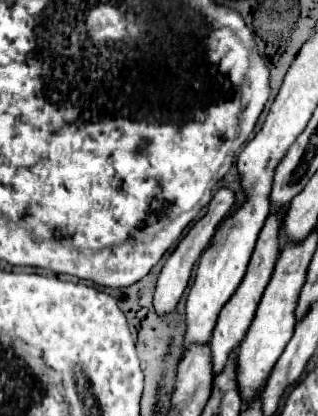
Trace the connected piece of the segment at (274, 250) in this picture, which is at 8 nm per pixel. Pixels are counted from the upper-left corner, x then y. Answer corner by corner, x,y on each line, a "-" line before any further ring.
269,216
265,220
265,226
263,226
263,230
259,234
259,240
257,240
257,246
255,246
255,252
251,256
251,268
247,268
247,276
243,278
243,284
237,288
235,296
231,296
231,300
223,306
223,310
219,314
219,320
217,320
217,326
213,330
213,336
209,340
211,358
213,358
211,360
213,362
213,376
217,376
225,368
229,354
245,338
245,332
247,332
247,328
249,328
249,324
251,324
251,320
255,316
257,304
259,304
259,300
263,296
263,290
271,280
277,258
279,258
279,220
275,220
275,216

